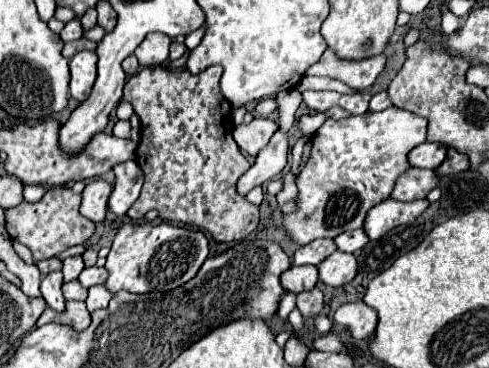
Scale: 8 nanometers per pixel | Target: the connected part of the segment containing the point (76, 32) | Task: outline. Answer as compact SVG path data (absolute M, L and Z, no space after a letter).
M76 19L66 23L59 35L62 41L66 43L81 38L82 34L83 29L81 23Z

